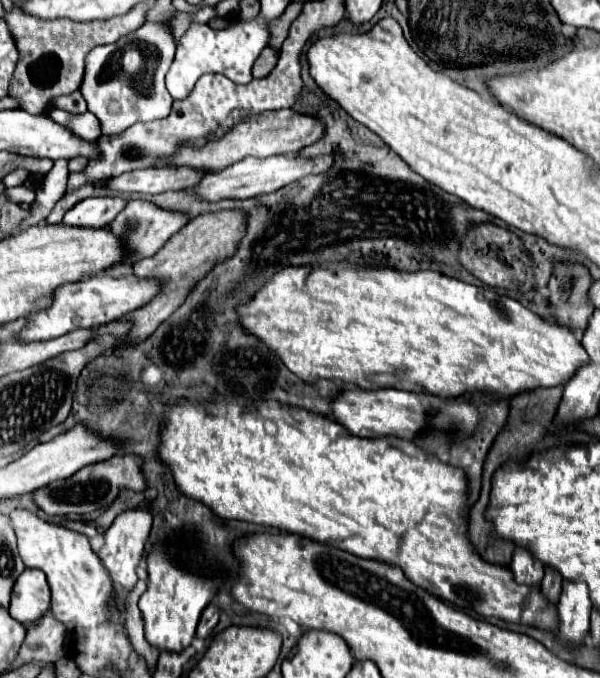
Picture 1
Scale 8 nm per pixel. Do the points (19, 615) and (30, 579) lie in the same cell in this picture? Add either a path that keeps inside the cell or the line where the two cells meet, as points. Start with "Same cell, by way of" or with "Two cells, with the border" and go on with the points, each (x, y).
Same cell, by way of (26, 596)

